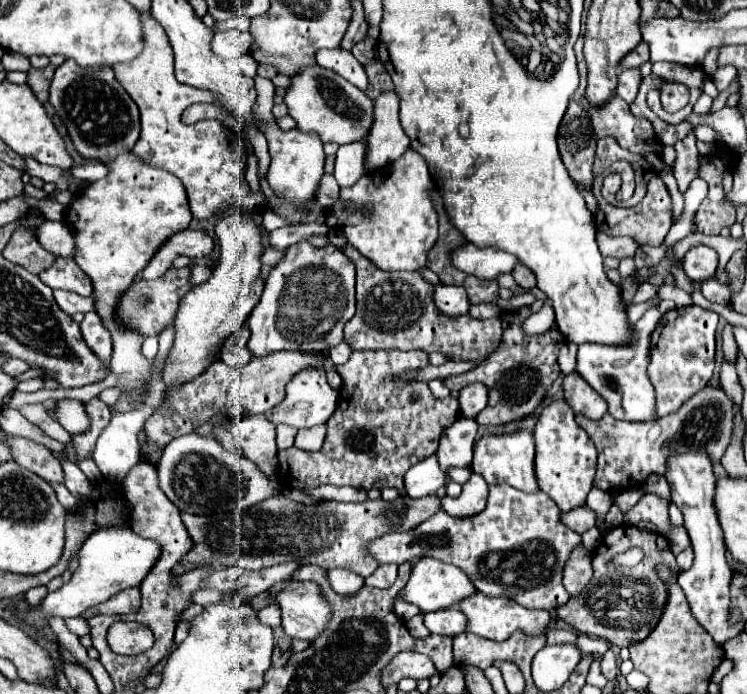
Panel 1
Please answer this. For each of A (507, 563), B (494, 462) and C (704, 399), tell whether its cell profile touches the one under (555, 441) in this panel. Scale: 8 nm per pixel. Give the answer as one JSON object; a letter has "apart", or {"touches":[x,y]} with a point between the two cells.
{"A":{"touches":[552,500]},"B":{"touches":[534,461]},"C":{"touches":[592,442]}}

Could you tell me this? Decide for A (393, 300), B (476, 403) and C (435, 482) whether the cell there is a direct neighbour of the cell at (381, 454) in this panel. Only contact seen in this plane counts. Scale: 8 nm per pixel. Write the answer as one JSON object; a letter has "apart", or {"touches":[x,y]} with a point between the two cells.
{"A":{"touches":[408,350]},"B":{"touches":[458,407]},"C":{"touches":[409,468]}}

